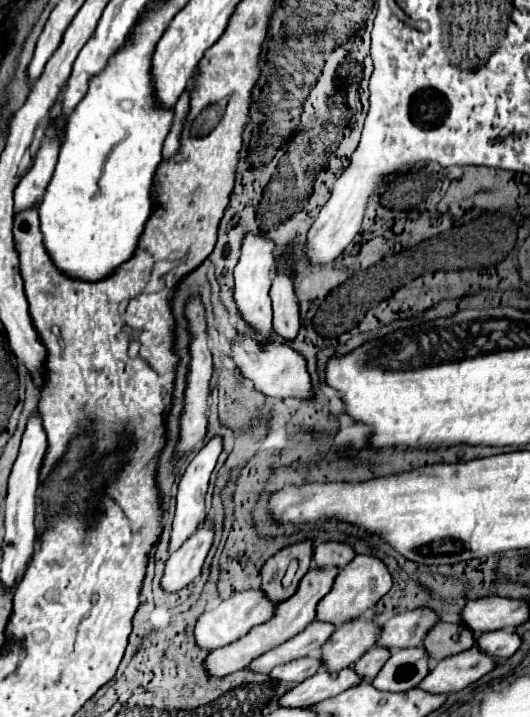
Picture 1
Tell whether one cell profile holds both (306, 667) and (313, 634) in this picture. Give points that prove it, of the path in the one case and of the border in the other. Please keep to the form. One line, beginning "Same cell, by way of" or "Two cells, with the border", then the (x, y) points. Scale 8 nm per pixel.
Two cells, with the border (268, 673), (271, 672), (273, 668), (281, 666), (281, 664), (286, 664), (287, 662), (292, 662), (297, 658), (304, 658), (305, 656), (317, 655)

